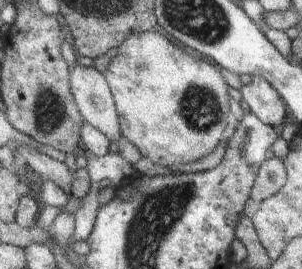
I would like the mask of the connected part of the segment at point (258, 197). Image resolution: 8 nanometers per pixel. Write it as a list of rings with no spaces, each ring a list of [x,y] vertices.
[[[274,156],[268,161],[262,161],[257,169],[257,182],[250,194],[253,205],[277,193],[284,181],[285,168],[282,161]]]

